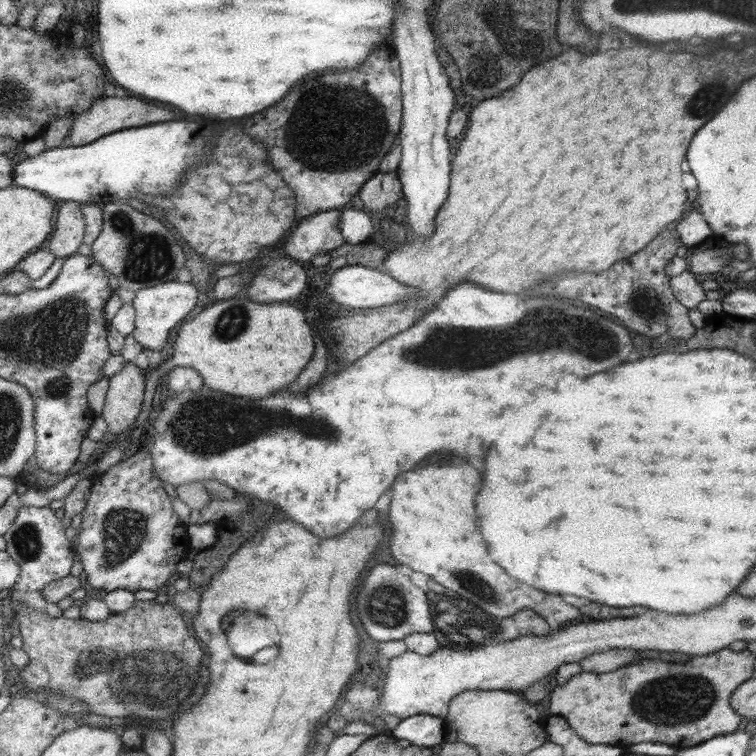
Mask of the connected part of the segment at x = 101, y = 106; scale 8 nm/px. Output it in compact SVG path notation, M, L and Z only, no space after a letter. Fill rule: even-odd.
M102 98L102 102L94 102L94 110L86 110L86 114L73 119L72 130L68 135L66 146L84 146L114 132L138 126L148 126L154 122L168 122L174 120L174 114L170 110L146 104L136 98Z

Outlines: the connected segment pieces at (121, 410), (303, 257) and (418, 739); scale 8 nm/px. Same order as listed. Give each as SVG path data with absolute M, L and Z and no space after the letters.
M126 361L116 376L109 378L102 418L108 424L107 432L120 434L134 424L142 410L144 376L142 368Z
M336 209L320 212L312 217L306 217L300 220L297 229L286 241L286 252L290 252L288 256L292 256L292 259L297 261L308 262L318 252L331 253L334 248L342 246L345 242L338 228L338 216L339 209Z
M416 714L404 718L392 730L397 739L408 740L420 747L441 746L445 740L445 722L440 717Z

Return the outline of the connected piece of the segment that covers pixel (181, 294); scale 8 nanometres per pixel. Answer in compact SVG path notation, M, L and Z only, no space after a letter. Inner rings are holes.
M176 280L139 290L133 300L136 316L135 329L131 335L138 344L150 350L165 349L170 330L190 314L190 310L196 306L196 300L198 292L191 282L181 283Z

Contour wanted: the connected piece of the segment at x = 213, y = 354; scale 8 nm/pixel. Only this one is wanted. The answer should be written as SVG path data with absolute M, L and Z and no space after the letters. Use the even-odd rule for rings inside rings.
M236 296L228 300L212 303L199 310L187 323L179 328L174 349L171 351L174 367L190 367L202 375L206 386L232 394L232 396L244 396L248 398L266 398L278 391L290 382L296 380L296 376L304 370L304 366L313 358L316 352L316 336L312 322L308 326L304 312L290 306L289 303L257 303L250 302L248 297Z

